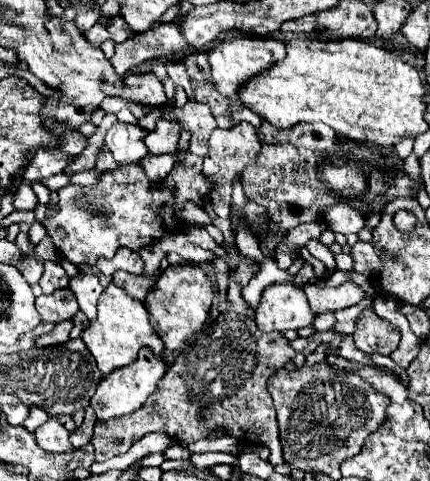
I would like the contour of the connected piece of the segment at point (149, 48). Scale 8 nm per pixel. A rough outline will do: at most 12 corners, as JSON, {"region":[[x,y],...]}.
{"region":[[176,21],[116,43],[118,75],[158,57],[182,57],[188,45]]}

